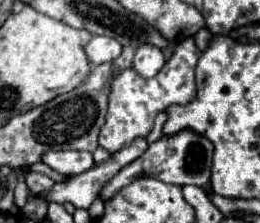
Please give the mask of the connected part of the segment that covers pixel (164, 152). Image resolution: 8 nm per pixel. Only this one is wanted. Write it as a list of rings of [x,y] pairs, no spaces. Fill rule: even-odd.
[[[183,129],[175,135],[163,135],[159,141],[151,143],[149,149],[139,157],[135,159],[133,163],[125,165],[103,189],[101,189],[101,197],[107,201],[109,197],[113,197],[119,189],[123,189],[125,185],[129,185],[133,179],[137,177],[149,177],[153,175],[155,179],[159,181],[165,181],[165,183],[173,183],[173,185],[197,185],[201,187],[205,193],[211,191],[211,167],[213,167],[213,143],[195,133],[193,129]]]

